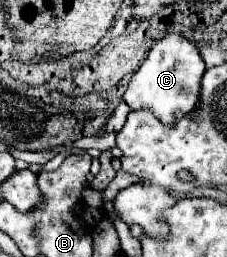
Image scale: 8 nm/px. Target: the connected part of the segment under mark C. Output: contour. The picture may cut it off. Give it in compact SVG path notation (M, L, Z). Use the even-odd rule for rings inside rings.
M169 33L153 45L149 55L145 57L141 67L129 81L123 101L127 101L131 109L149 107L163 123L173 123L177 117L191 113L193 107L197 105L203 71L205 71L205 61L197 45L179 33Z

